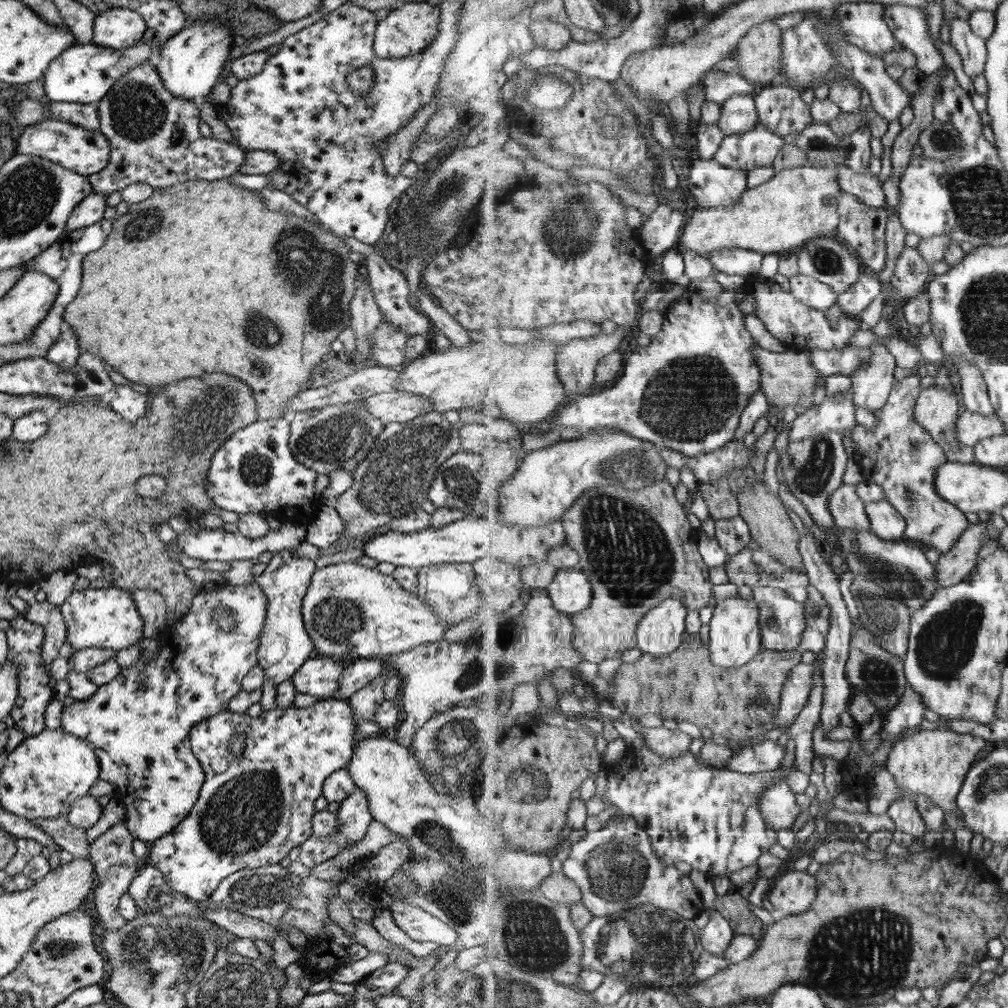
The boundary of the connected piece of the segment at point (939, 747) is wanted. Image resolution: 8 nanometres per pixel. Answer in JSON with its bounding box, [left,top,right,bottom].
[886,729,987,820]

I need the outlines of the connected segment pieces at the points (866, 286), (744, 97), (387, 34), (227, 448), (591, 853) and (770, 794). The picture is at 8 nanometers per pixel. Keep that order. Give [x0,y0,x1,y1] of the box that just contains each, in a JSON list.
[[838,269,881,320],[718,93,759,135],[372,2,440,59],[205,420,321,523],[562,816,705,918],[760,779,800,829]]

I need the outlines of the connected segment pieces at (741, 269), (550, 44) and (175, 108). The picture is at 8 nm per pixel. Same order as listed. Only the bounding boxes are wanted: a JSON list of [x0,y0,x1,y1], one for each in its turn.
[[709,248,765,278],[528,19,573,52],[88,61,244,200]]

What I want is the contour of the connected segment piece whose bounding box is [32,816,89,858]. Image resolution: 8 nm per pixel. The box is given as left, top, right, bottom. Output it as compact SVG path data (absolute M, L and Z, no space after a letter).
M66 817L36 818L32 823L41 827L49 838L70 858L88 858L89 842L85 830L71 826Z

